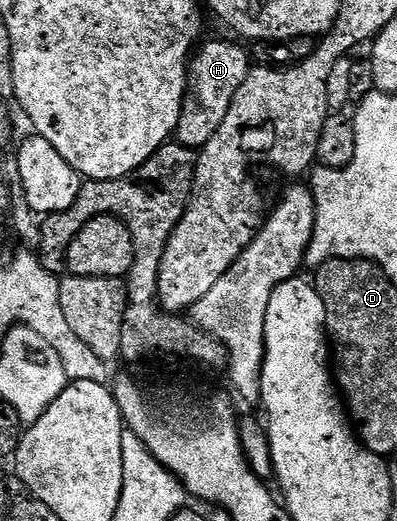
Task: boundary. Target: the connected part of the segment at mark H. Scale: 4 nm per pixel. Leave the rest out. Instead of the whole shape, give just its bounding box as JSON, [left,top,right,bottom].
[176,41,252,151]

